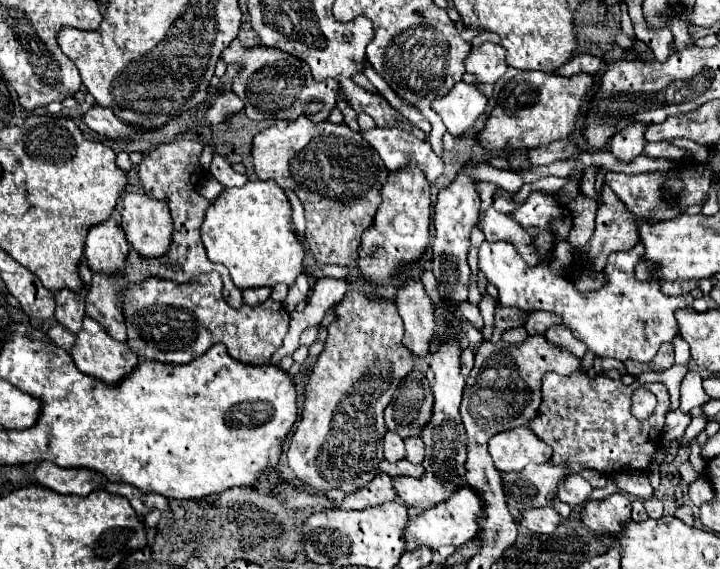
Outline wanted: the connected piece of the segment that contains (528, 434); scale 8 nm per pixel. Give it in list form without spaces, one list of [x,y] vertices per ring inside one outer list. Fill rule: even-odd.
[[[516,428],[490,438],[490,456],[502,472],[520,472],[526,464],[544,464],[552,458],[552,448],[530,428]]]

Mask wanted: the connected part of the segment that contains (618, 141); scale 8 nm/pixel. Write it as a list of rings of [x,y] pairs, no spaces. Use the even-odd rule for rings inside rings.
[[[638,122],[628,126],[628,130],[622,130],[620,134],[616,134],[610,140],[610,152],[626,164],[632,162],[636,156],[642,154],[642,148],[646,144],[644,130],[646,130],[646,126],[638,126]]]

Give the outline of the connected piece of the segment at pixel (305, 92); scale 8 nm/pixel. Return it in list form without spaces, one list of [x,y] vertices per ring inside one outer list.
[[[236,38],[222,52],[222,58],[226,64],[242,64],[240,74],[232,80],[232,92],[244,102],[244,112],[254,122],[278,118],[296,120],[298,116],[306,116],[312,122],[324,122],[336,106],[338,84],[334,80],[316,82],[304,62],[296,60],[296,56],[284,54],[282,50],[266,46],[246,48]]]

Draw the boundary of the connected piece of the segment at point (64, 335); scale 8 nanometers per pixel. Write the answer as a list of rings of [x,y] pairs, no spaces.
[[[54,324],[54,326],[48,330],[48,336],[50,336],[52,342],[56,342],[60,348],[64,348],[64,350],[70,350],[70,348],[72,348],[74,334],[68,332],[62,324]]]

